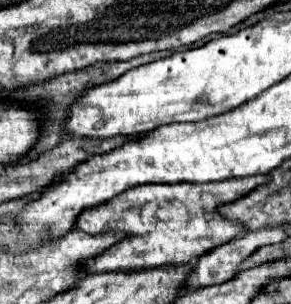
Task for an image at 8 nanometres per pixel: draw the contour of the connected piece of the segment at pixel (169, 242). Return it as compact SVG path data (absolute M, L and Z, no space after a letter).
M253 175L241 179L225 179L217 183L157 183L157 185L141 185L133 187L133 191L125 191L123 195L113 197L107 203L97 207L89 207L77 217L75 227L85 233L105 233L105 231L125 231L133 237L123 239L111 249L103 251L97 259L89 259L89 273L103 271L119 271L119 269L151 269L161 265L193 265L205 251L219 247L235 237L241 237L245 231L237 227L237 223L229 223L229 219L219 215L219 207L231 201L237 201L241 195L247 195L257 187L257 183L265 183L269 175Z

